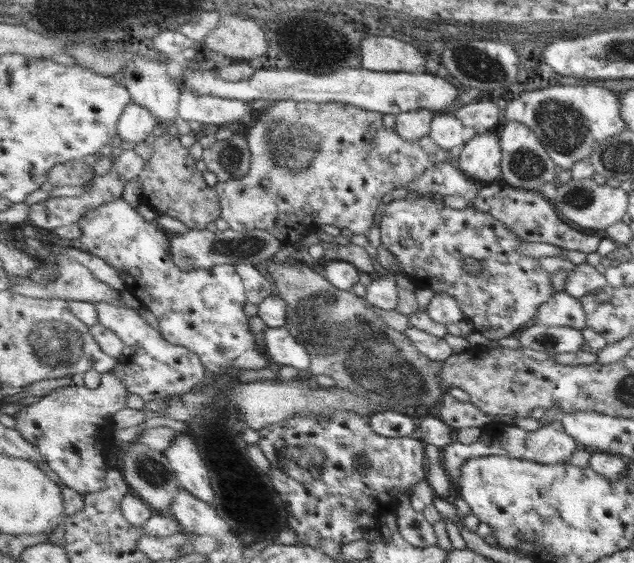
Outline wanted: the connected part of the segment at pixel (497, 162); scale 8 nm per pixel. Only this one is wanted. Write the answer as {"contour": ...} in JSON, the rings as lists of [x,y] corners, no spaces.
{"contour":[[[497,131],[477,133],[464,145],[460,156],[460,169],[469,178],[494,184],[500,182],[504,173],[504,148]]]}

